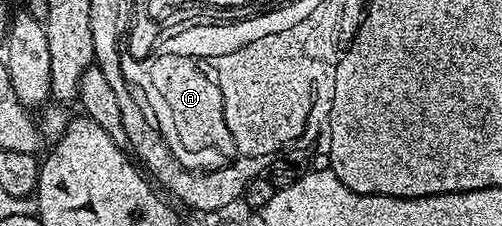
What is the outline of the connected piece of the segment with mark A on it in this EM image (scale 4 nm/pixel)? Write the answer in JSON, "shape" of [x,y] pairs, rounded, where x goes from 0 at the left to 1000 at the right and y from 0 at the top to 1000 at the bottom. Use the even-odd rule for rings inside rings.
{"shape":[[[319,226],[301,252],[283,257],[281,270],[269,270],[259,243],[249,248],[247,341],[275,403],[291,403],[289,429],[299,429],[283,438],[285,460],[299,487],[311,558],[325,580],[327,637],[347,686],[347,704],[355,704],[355,721],[384,757],[438,757],[460,695],[472,690],[458,562],[450,562],[446,425],[436,354],[422,332],[402,350],[402,332],[394,332],[386,296],[371,279],[365,230]],[[319,279],[347,279],[355,323],[343,358],[315,367],[315,394],[307,332],[315,332]]]}

